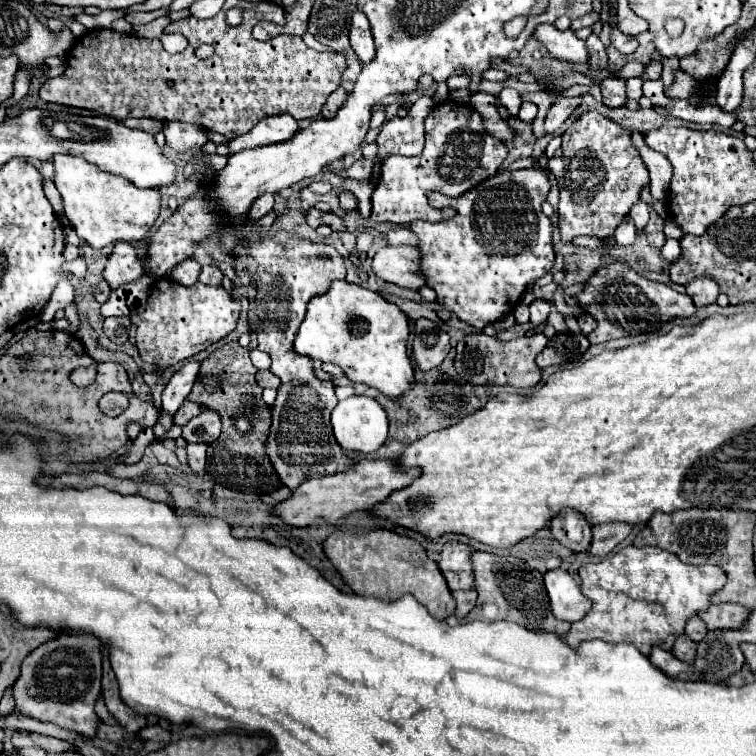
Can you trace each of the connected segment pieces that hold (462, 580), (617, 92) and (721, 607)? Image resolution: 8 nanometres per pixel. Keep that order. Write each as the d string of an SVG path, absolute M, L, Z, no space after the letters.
M449 541L441 551L439 569L449 583L451 591L471 589L473 587L473 565L471 565L473 549L469 545Z
M603 79L599 83L601 93L603 93L603 105L607 107L623 107L627 101L627 87L625 87L625 79Z
M735 603L711 605L709 611L699 613L699 617L707 623L709 631L741 629L741 627L745 627L749 615L751 615L751 609L747 609L743 605L735 605Z

